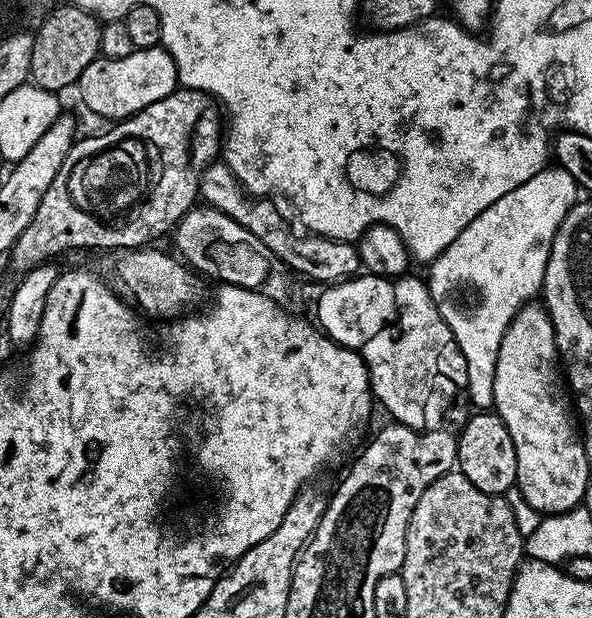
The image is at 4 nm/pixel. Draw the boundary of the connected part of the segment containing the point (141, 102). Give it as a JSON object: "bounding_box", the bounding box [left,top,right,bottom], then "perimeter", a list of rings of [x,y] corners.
{"bounding_box":[77,45,179,120],"perimeter":[[[162,45],[144,50],[135,49],[132,54],[121,60],[94,58],[81,72],[77,83],[79,98],[99,118],[122,120],[141,112],[149,104],[169,96],[177,89],[179,73],[171,53],[163,49]]]}

